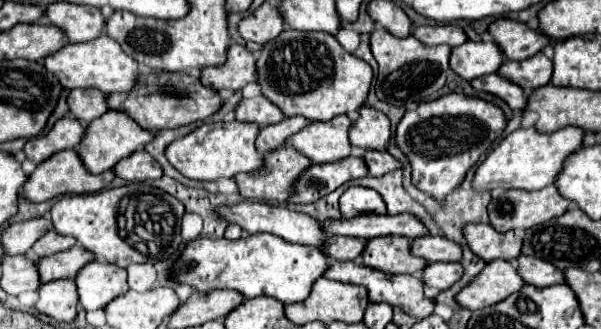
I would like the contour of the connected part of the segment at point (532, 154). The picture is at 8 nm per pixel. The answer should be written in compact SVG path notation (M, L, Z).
M520 127L514 133L510 133L506 139L500 141L500 145L484 159L484 163L478 167L472 185L478 191L492 191L496 187L502 189L526 189L536 191L544 189L554 183L554 179L560 175L560 169L564 167L564 161L568 155L576 153L582 147L584 129L578 127L564 127L556 133L540 133L534 127Z

